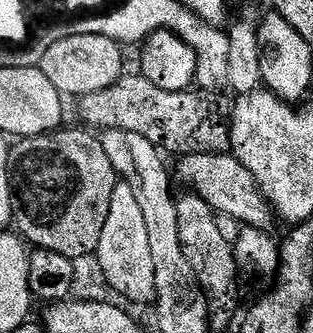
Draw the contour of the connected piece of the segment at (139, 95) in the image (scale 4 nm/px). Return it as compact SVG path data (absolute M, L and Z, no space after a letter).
M127 73L109 89L82 96L78 103L79 115L88 128L137 133L168 156L182 157L196 153L222 155L230 150L232 106L225 98L202 89L166 92L140 73Z

